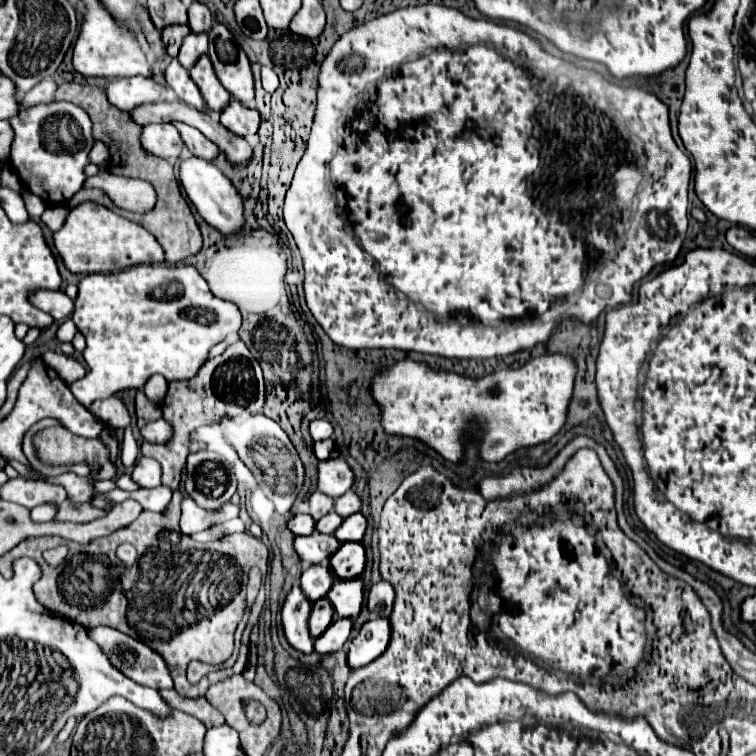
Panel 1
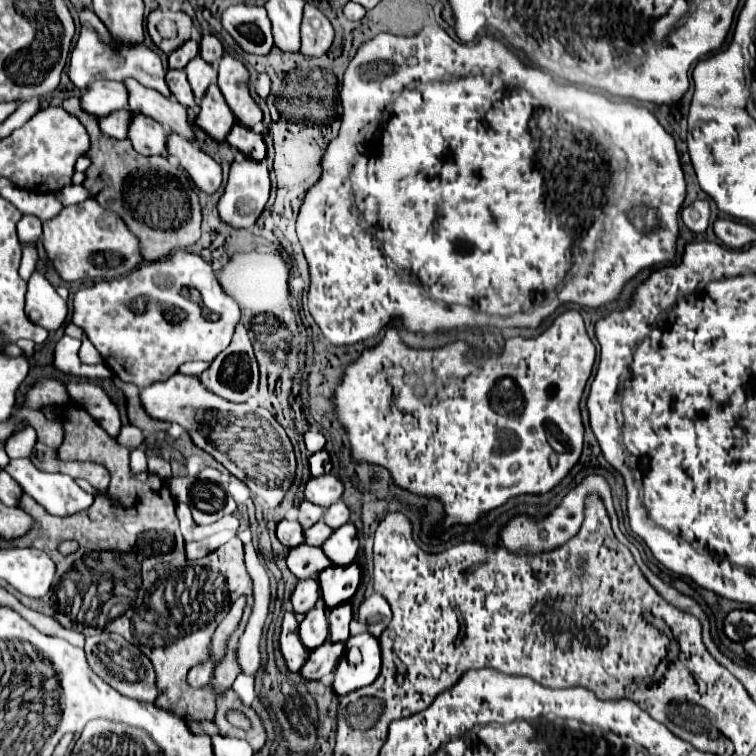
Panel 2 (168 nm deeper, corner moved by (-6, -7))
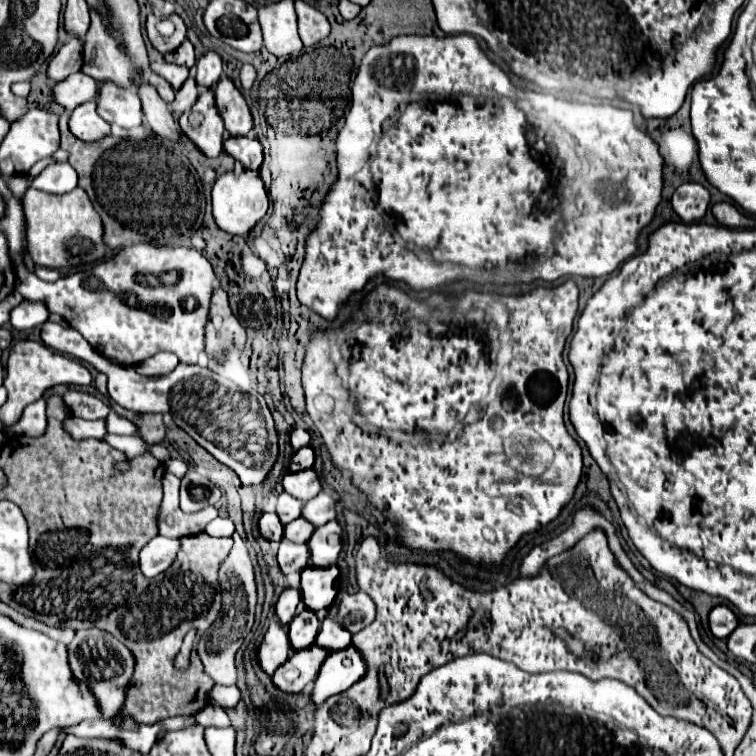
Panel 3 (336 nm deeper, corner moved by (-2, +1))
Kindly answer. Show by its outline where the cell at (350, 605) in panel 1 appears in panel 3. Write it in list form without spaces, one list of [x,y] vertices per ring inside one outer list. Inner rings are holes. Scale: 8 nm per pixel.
[[[328,617],[322,621],[322,627],[318,631],[318,637],[316,637],[316,645],[318,647],[324,647],[326,651],[340,651],[344,647],[350,645],[350,639],[352,635],[340,627],[338,623],[330,621]]]

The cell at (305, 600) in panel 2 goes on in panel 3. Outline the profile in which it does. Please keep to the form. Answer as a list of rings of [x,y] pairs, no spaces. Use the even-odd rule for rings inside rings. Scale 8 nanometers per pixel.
[[[284,589],[278,603],[276,603],[276,617],[280,621],[280,625],[288,625],[294,615],[296,615],[296,607],[300,603],[300,591],[298,589]]]

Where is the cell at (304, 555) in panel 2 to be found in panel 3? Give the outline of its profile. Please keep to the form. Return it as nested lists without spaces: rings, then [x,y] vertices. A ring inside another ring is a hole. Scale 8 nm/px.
[[[280,541],[280,549],[278,549],[278,565],[282,569],[284,575],[290,575],[290,573],[300,573],[304,567],[310,565],[310,551],[308,551],[308,545],[302,543],[302,545],[296,545],[296,543],[290,543],[290,541]]]

